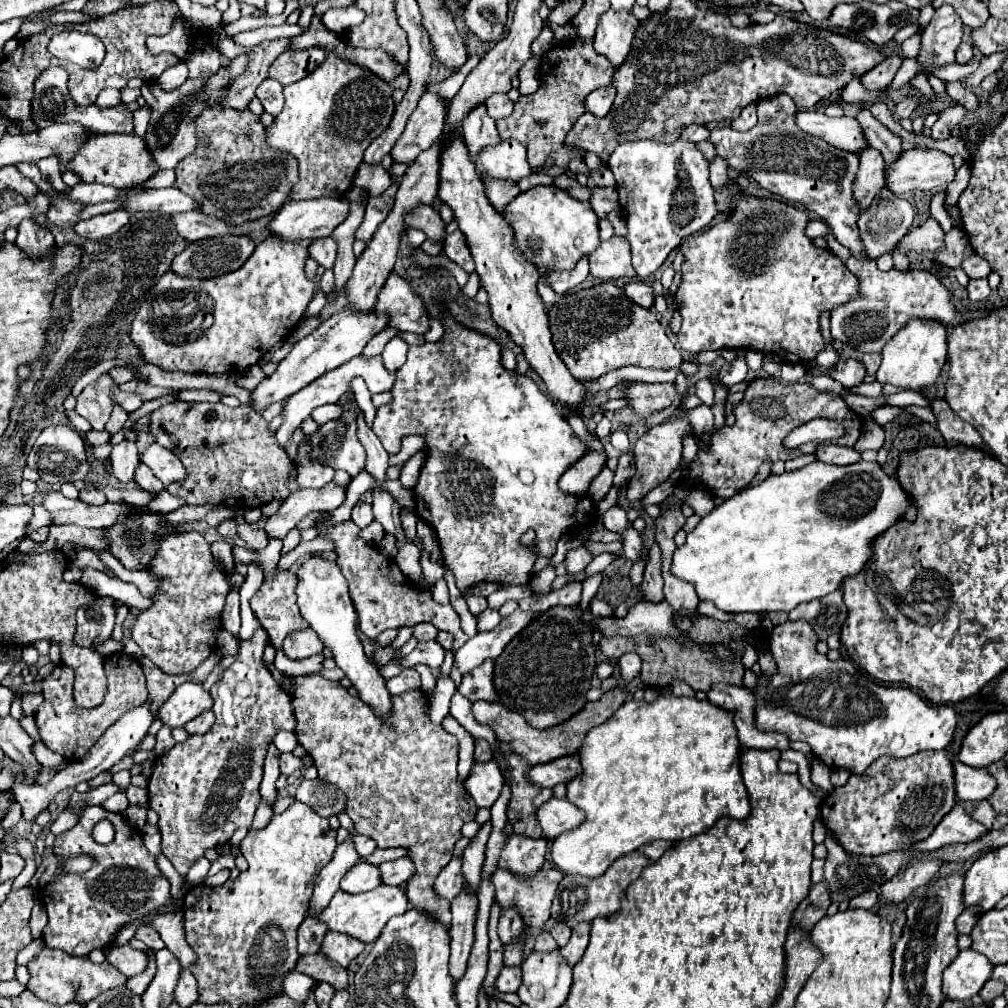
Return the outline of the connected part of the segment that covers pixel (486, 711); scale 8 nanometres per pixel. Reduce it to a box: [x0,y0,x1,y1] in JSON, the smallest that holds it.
[472,688,626,764]

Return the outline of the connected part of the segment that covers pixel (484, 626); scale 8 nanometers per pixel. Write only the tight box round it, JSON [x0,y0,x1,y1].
[478,608,500,632]

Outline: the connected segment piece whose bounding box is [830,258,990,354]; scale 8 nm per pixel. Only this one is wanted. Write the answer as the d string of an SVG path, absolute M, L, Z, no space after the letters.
M848 258L844 264L858 278L858 296L832 310L830 332L834 340L848 344L862 354L882 352L884 344L910 318L932 318L932 320L940 320L946 326L956 326L960 322L966 322L970 318L978 318L990 312L990 310L982 310L982 312L970 312L966 316L960 316L954 310L954 304L950 302L948 290L930 272L922 272L922 270L880 272L874 260L868 262L868 260L854 260L854 258Z

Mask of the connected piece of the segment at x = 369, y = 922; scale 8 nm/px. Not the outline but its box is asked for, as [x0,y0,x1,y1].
[318,884,408,944]

